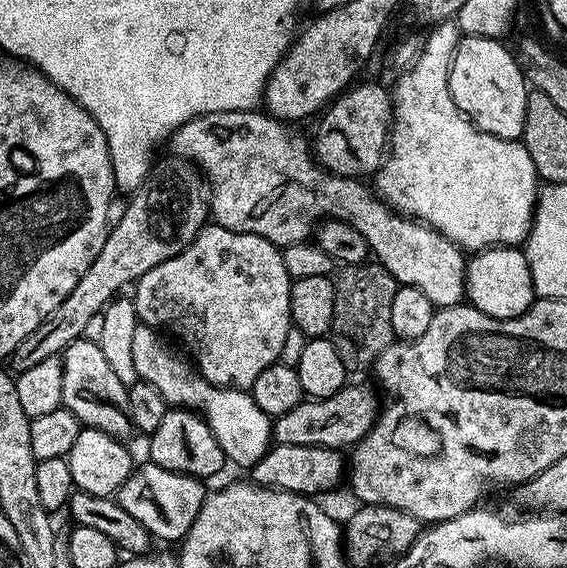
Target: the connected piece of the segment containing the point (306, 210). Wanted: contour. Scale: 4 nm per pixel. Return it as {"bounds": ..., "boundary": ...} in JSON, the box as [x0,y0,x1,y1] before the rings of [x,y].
{"bounds":[170,109,468,309],"boundary":[[[263,109],[198,115],[171,134],[170,154],[194,163],[207,180],[209,211],[218,226],[237,233],[253,233],[257,237],[265,237],[265,241],[282,249],[295,243],[308,242],[324,219],[340,219],[353,225],[353,229],[357,229],[357,233],[367,239],[370,254],[400,285],[421,289],[436,309],[460,306],[467,294],[468,256],[459,244],[442,235],[437,228],[388,207],[368,184],[368,188],[363,184],[366,182],[355,177],[335,175],[322,167],[315,158],[308,136],[306,139],[298,135],[291,127],[294,126],[268,115]]]}

